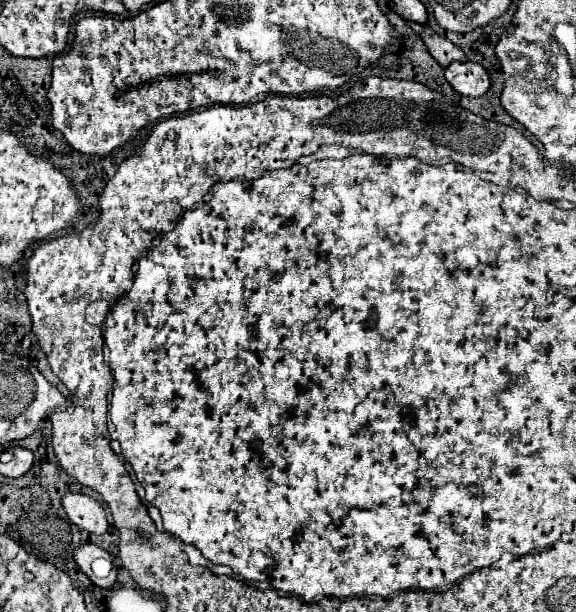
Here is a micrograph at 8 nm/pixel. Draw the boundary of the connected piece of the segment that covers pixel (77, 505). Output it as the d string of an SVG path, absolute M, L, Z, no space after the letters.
M65 494L63 496L63 508L73 524L77 524L81 530L89 534L103 534L107 532L109 524L105 518L105 510L101 502L97 502L91 496L85 494Z

